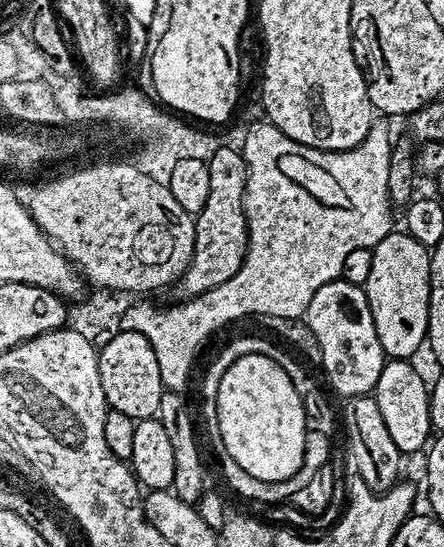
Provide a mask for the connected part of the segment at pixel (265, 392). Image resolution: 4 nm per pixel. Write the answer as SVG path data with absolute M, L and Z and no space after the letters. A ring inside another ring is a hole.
M247 354L230 368L226 368L226 376L218 384L218 400L214 424L220 429L219 442L226 444L226 452L242 464L250 476L267 482L277 482L293 478L304 463L304 449L308 443L308 417L304 415L304 399L298 396L290 376L280 367L276 358L267 358L261 354Z

